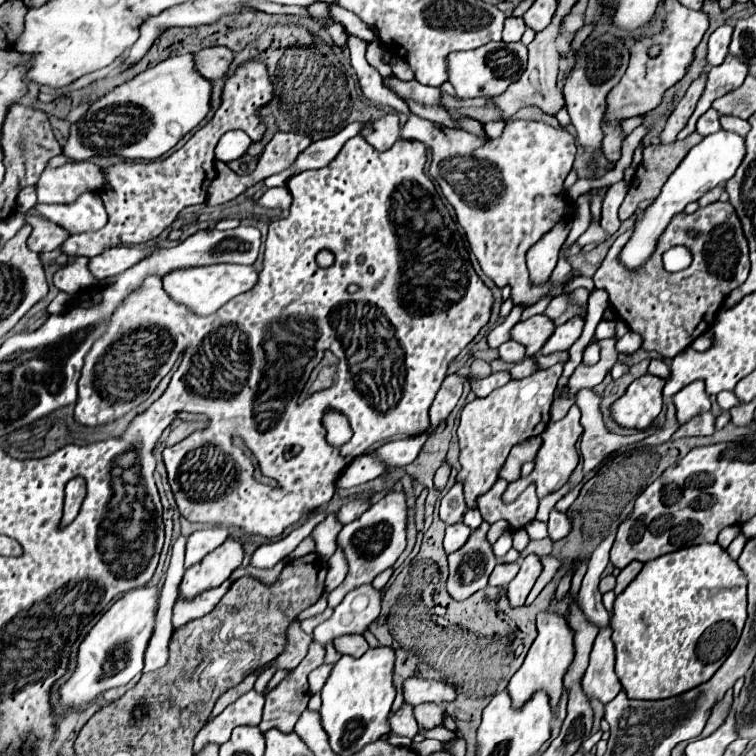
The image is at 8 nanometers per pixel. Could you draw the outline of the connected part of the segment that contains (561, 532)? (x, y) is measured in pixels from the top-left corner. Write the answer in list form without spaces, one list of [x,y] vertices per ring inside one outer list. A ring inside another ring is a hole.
[[[553,509],[549,515],[547,528],[549,537],[551,537],[553,541],[557,541],[557,539],[561,539],[561,537],[565,537],[565,535],[569,533],[571,523],[569,523],[569,519],[567,519],[565,513]]]

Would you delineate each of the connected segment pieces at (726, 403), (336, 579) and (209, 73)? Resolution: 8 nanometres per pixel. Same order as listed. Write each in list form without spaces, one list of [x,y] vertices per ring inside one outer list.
[[[723,391],[723,393],[717,395],[717,403],[719,403],[719,407],[721,407],[723,411],[729,411],[729,409],[733,409],[733,407],[739,405],[739,399],[735,397],[733,391]]]
[[[337,547],[327,564],[328,572],[325,580],[325,592],[329,593],[343,582],[348,572],[348,563],[341,547]]]
[[[207,47],[195,53],[195,67],[203,77],[215,81],[227,73],[229,65],[233,63],[233,55],[235,53],[227,47]]]

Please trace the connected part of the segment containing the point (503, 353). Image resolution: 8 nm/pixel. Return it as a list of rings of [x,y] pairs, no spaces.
[[[505,341],[499,347],[499,357],[505,363],[519,363],[519,361],[525,359],[525,345],[521,345],[517,341]]]

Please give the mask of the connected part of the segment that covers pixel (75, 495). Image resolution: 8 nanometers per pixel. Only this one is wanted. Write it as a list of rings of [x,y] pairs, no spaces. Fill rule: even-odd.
[[[75,477],[65,485],[65,507],[63,507],[63,517],[61,517],[61,527],[67,527],[79,513],[81,503],[85,499],[85,479]]]

